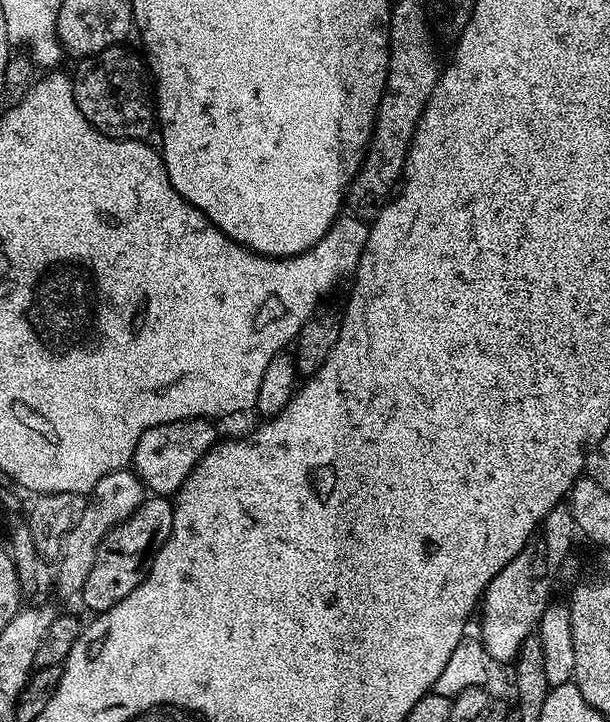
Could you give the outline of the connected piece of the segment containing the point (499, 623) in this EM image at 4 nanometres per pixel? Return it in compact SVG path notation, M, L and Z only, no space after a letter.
M557 506L546 514L528 545L488 584L478 612L478 635L488 652L489 661L515 661L522 642L537 631L542 614L553 599L552 583L564 564L564 555L572 548L572 539L577 536L578 529L569 509Z

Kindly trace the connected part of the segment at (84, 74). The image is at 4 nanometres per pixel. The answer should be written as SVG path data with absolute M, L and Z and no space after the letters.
M117 46L107 48L93 56L85 56L79 61L76 72L71 73L74 98L78 102L78 110L88 119L102 134L106 134L115 140L142 140L147 141L148 135L153 135L154 125L158 117L154 107L154 88L150 83L146 64L139 55L127 52L127 47Z

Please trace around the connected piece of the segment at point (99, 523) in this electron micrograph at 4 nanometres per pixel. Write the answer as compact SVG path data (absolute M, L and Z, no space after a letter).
M131 470L106 474L106 478L102 478L98 482L98 486L92 488L86 500L87 504L82 510L82 518L60 541L61 548L56 564L57 575L55 578L58 594L60 592L64 596L72 596L79 595L83 591L86 578L90 574L90 566L94 566L96 551L104 535L126 518L130 518L130 514L137 512L145 499L145 486Z

